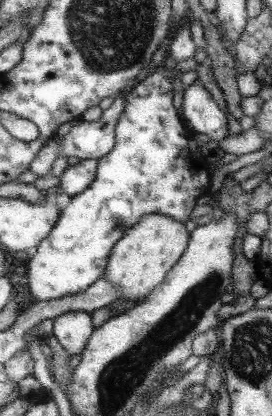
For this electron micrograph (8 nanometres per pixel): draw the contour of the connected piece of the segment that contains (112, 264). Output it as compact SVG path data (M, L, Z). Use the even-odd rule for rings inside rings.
M160 213L145 215L122 239L113 244L103 277L110 285L120 289L120 299L145 299L181 258L189 238L190 234L186 233L182 222Z

